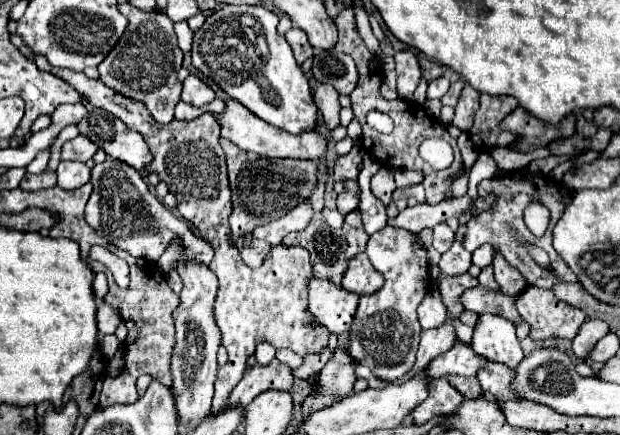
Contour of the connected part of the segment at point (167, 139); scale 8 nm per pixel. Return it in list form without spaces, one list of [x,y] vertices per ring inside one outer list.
[[[35,56],[35,64],[39,70],[45,70],[71,84],[89,104],[111,112],[123,124],[127,124],[127,128],[133,128],[143,136],[153,154],[153,162],[147,170],[155,172],[159,180],[169,186],[169,192],[177,198],[179,214],[189,220],[213,246],[215,256],[209,270],[219,278],[219,292],[213,312],[217,326],[223,334],[223,346],[229,354],[227,364],[219,368],[215,380],[215,396],[211,408],[213,412],[219,412],[221,406],[227,402],[233,386],[237,384],[237,380],[241,380],[245,372],[247,358],[255,354],[255,346],[259,342],[269,342],[277,350],[289,348],[299,356],[305,356],[309,352],[321,352],[321,348],[327,346],[329,330],[321,322],[317,322],[311,312],[307,312],[307,284],[309,276],[313,276],[309,252],[301,246],[275,246],[271,248],[257,272],[241,260],[239,250],[231,240],[231,188],[227,180],[225,154],[219,146],[219,124],[215,120],[215,114],[203,114],[191,122],[173,120],[171,124],[157,124],[141,102],[129,100],[113,92],[101,80],[89,80],[83,72],[55,68],[43,56]]]

